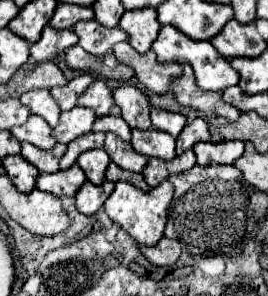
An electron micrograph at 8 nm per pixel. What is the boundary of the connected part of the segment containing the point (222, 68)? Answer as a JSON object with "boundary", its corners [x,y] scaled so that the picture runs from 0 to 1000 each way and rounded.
{"boundary":[[[601,88],[601,108],[593,108],[586,135],[571,142],[571,169],[578,169],[586,203],[601,216],[631,216],[631,209],[705,216],[728,243],[735,291],[765,311],[817,311],[817,304],[840,304],[854,291],[877,291],[892,277],[892,250],[877,250],[854,203],[832,203],[825,182],[787,155],[787,142],[772,142],[772,135],[720,142],[713,128],[698,128],[675,101],[660,101],[646,88]]]}

